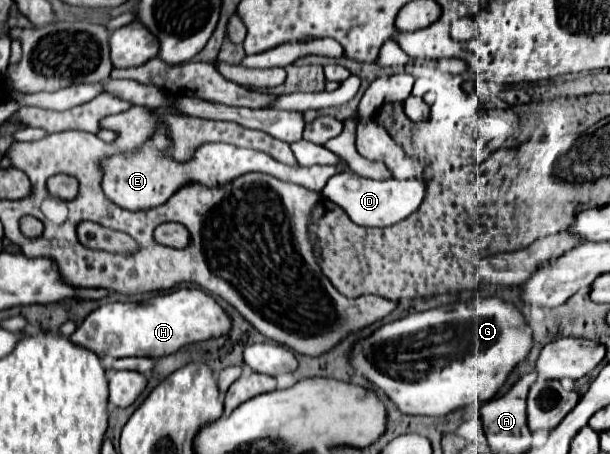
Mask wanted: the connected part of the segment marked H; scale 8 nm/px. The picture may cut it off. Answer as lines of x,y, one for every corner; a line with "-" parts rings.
179,288
157,294
147,302
113,302
93,310
85,322
69,336
77,346
95,352
99,358
149,356
161,358
175,354
179,348
231,332
229,314
215,302
213,296
199,288

